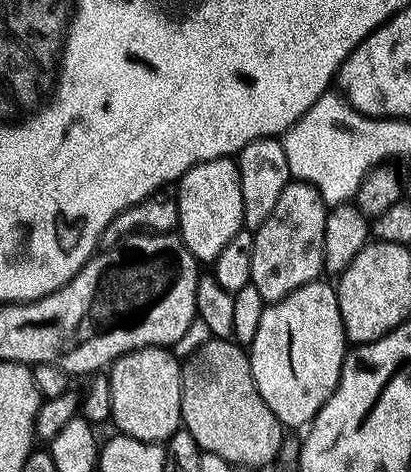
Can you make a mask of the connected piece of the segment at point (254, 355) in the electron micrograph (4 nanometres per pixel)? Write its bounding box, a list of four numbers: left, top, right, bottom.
[248,279,348,427]

